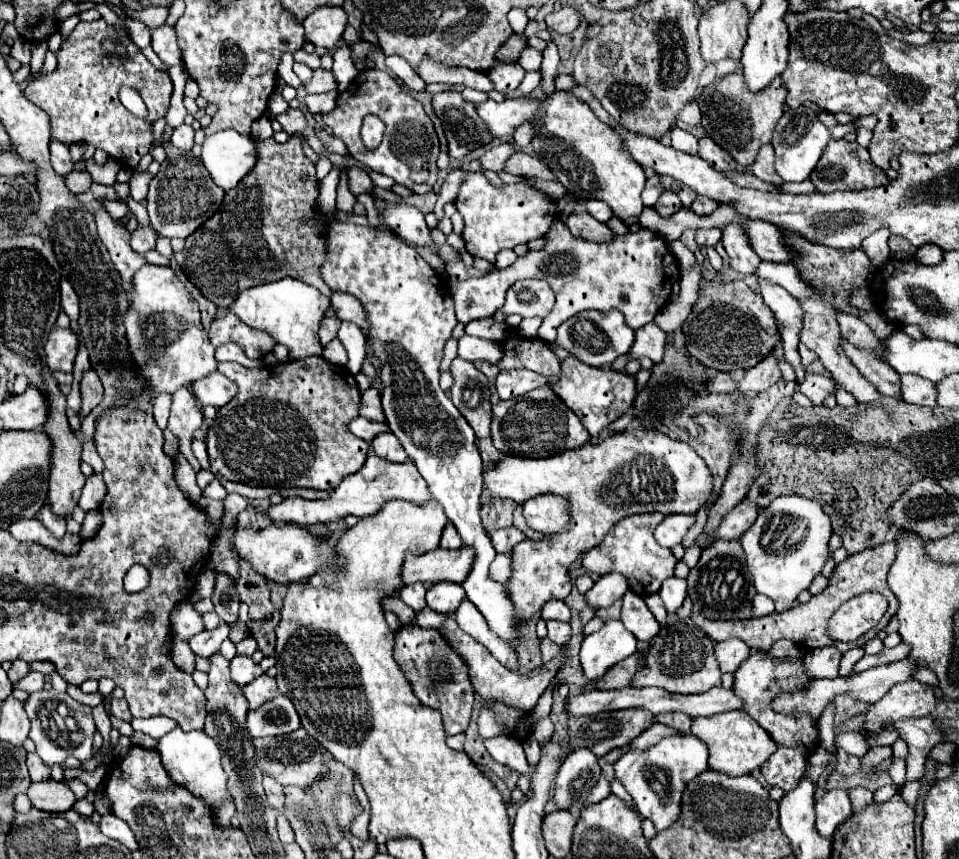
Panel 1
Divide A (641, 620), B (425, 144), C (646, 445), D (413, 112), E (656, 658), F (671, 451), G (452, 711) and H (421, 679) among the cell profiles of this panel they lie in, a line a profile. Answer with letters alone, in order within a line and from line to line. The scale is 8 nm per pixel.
A
B D
C F
E
G H

